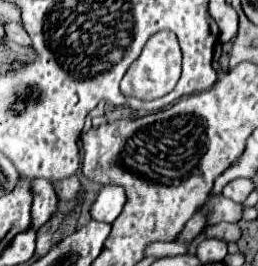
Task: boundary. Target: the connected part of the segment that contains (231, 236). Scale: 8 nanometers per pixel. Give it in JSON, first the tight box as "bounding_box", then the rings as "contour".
{"bounding_box":[204,222,240,242],"contour":[[[220,222],[220,224],[214,224],[214,226],[208,226],[204,230],[204,234],[208,238],[222,238],[226,242],[236,242],[240,238],[240,228],[238,224],[230,224],[230,222]]]}

